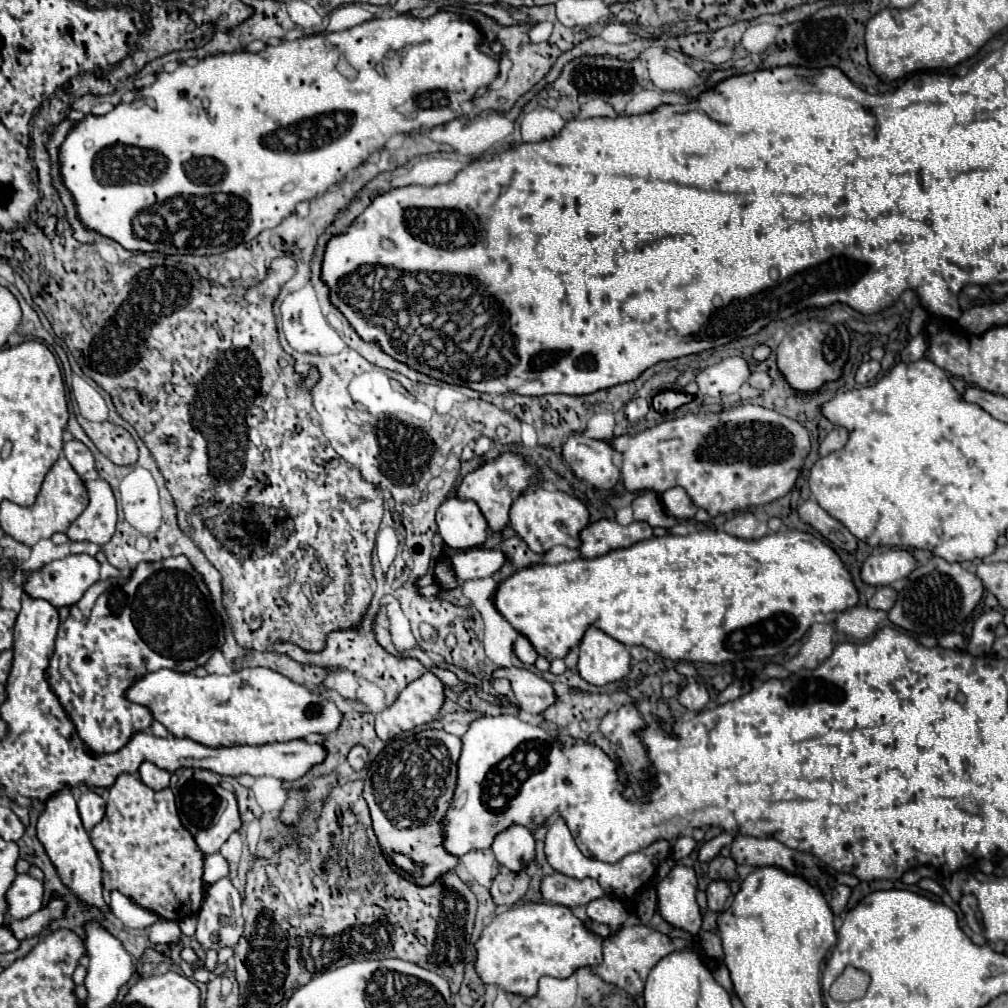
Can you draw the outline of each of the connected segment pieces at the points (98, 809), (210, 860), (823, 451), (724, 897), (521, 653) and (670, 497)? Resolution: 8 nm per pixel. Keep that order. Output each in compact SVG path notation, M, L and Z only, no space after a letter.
M94 791L84 793L78 799L78 811L80 811L80 817L82 817L82 823L84 823L86 831L90 833L92 827L98 825L104 817L104 799Z
M214 853L214 855L208 855L206 857L206 871L204 871L204 879L206 883L216 883L218 879L226 877L228 875L228 861L220 855L220 853Z
M834 427L834 429L828 433L828 437L822 441L818 455L822 457L822 455L828 455L828 453L832 453L832 451L842 449L842 447L846 445L848 437L850 437L850 431L848 431L848 429L844 429L844 427Z
M712 881L710 887L706 889L706 897L708 897L708 909L714 913L720 913L728 903L730 887L724 881Z
M518 635L518 641L514 645L514 653L516 657L524 663L524 665L534 665L538 653L534 651L534 647L530 647L530 641L528 639L522 639L522 635Z
M674 487L670 491L664 491L662 503L664 503L666 511L670 515L674 515L676 519L692 519L698 511L682 487Z

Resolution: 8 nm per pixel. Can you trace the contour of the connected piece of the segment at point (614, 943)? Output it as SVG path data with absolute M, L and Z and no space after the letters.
M626 925L618 929L618 933L610 935L604 939L604 963L594 967L594 973L600 975L606 983L614 983L616 987L624 987L630 991L630 995L636 999L636 1003L642 1003L642 991L646 977L650 969L668 953L684 949L686 941L684 939L668 939L666 935L646 927L646 925Z

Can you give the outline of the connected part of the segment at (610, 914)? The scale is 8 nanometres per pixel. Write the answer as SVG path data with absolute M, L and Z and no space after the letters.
M600 897L594 899L586 905L586 913L592 921L596 923L604 923L612 929L618 929L626 923L626 919L630 917L630 909L618 901L618 899L610 899L610 897Z

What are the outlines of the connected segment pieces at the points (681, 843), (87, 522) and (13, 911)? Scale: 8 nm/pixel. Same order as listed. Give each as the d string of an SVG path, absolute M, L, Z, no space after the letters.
M681 836L675 841L675 848L672 849L672 858L677 861L688 857L697 849L697 842L689 836Z
M102 479L86 481L90 503L84 513L70 525L66 535L72 541L92 541L104 545L116 531L116 499L110 485Z
M18 875L6 893L6 901L12 919L26 919L42 909L44 883L30 875Z

